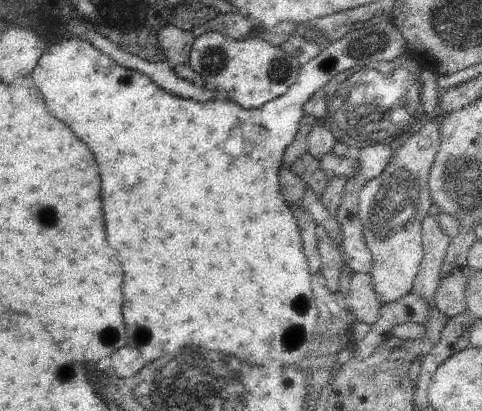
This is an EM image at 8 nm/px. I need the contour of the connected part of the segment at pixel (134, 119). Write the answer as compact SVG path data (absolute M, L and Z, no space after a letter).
M388 20L381 23L378 23L373 27L359 26L355 28L352 32L349 32L347 35L344 35L338 42L333 42L332 44L328 44L325 46L325 49L318 55L316 58L310 60L305 65L303 65L300 69L297 81L292 84L292 86L288 89L286 94L283 94L280 98L274 99L273 101L267 102L265 105L255 109L245 109L242 108L237 102L232 102L228 98L220 97L216 98L214 102L211 103L199 103L194 99L183 99L179 96L170 94L165 90L162 90L159 86L156 86L156 83L145 74L138 72L137 70L130 70L124 68L123 66L117 65L112 58L108 56L105 52L101 50L96 50L92 44L88 44L88 42L82 42L82 40L68 40L68 42L62 42L62 44L56 44L56 46L52 46L52 48L48 48L42 53L42 56L38 59L37 65L34 67L34 70L31 72L31 77L34 79L36 83L37 89L39 90L39 94L42 94L42 98L44 98L44 104L47 106L50 114L54 116L54 118L58 118L60 122L64 122L70 128L72 128L72 132L80 138L80 140L84 140L86 142L86 146L90 148L90 152L94 154L94 158L96 158L96 162L98 162L98 168L100 168L100 176L102 176L102 200L104 200L104 218L106 218L106 238L108 238L108 244L118 252L118 260L120 260L120 264L122 264L122 268L124 268L124 286L122 286L122 290L124 290L124 324L126 324L126 332L128 332L128 348L132 348L132 350L138 350L140 354L142 354L142 358L146 360L134 360L134 362L118 362L118 364L114 364L114 369L116 372L112 372L116 374L120 378L132 378L143 366L150 364L150 362L154 362L156 358L160 358L160 356L166 356L166 354L170 354L170 358L176 358L178 354L180 354L180 350L184 348L184 346L204 346L204 348L208 348L208 350L222 350L222 352L226 352L226 354L232 354L232 356L236 356L236 358L240 358L245 363L261 367L266 366L271 361L276 361L283 364L285 367L292 367L293 369L302 369L305 367L306 358L312 349L312 345L314 343L315 336L313 334L314 329L317 327L317 320L319 317L319 306L318 302L314 300L313 296L313 288L311 285L311 278L313 271L310 270L309 260L307 259L307 255L303 249L303 238L301 237L301 232L299 231L297 220L293 215L292 208L287 205L285 198L282 198L282 194L280 194L280 190L283 190L280 182L278 182L278 176L280 174L280 169L283 166L283 158L286 149L290 146L290 143L295 139L296 133L298 132L300 126L300 119L303 117L303 106L308 102L308 99L318 90L321 89L329 80L332 80L337 74L344 72L352 67L360 67L364 68L367 66L371 66L372 64L379 61L392 61L396 60L398 56L401 56L404 53L408 53L408 48L405 48L406 41L404 37L400 34L400 31L395 27L395 24Z

